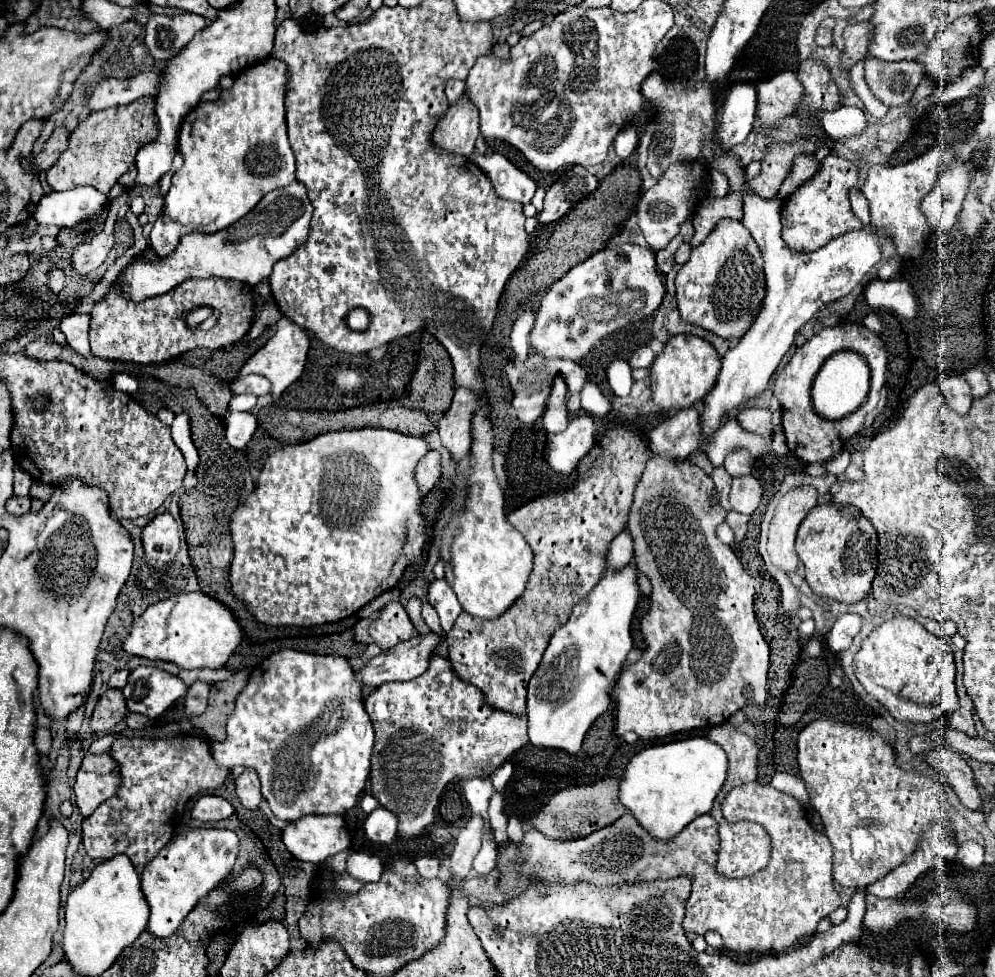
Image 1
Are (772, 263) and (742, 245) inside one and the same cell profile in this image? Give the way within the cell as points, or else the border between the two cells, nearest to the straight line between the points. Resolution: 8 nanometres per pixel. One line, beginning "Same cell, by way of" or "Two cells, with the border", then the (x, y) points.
Two cells, with the border (741, 337), (753, 325), (753, 320), (757, 317), (765, 297), (765, 273), (763, 272), (761, 251), (742, 221)

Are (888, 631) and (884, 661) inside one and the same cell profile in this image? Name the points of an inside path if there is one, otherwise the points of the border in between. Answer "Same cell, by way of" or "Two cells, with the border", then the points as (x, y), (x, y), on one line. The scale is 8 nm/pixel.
Same cell, by way of (880, 646)

